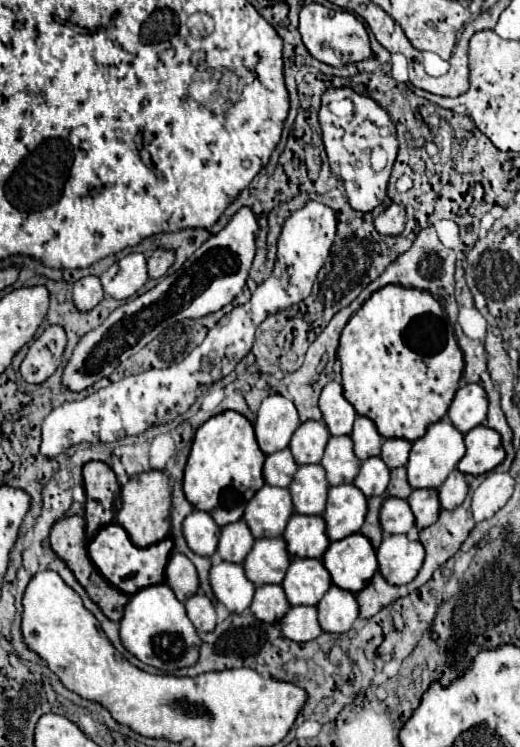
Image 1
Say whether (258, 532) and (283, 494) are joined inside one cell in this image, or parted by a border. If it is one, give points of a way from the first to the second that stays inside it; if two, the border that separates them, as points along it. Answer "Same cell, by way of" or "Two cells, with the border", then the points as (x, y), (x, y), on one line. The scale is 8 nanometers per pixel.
Same cell, by way of (251, 518), (261, 512)

